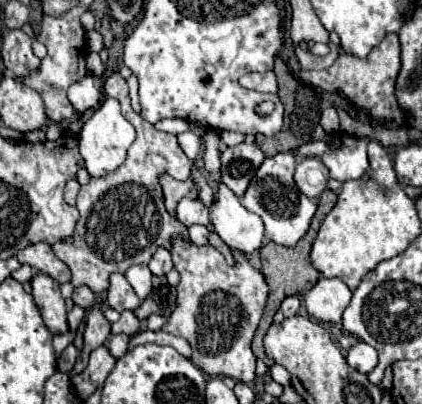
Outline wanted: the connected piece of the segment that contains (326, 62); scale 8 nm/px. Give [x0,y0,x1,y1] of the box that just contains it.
[295,46,338,70]

